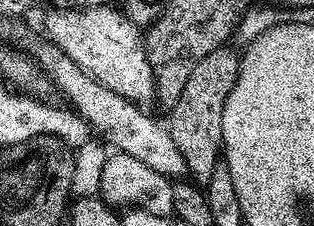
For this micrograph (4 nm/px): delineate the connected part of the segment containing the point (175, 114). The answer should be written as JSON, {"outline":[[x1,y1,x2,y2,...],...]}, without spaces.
{"outline":[[226,47,211,51,199,59,195,71,183,83,183,95,179,95,179,103,168,114,167,126,179,155,183,155,188,176,198,186,204,187,211,179,211,171,215,171,215,159,223,156,221,136,223,135,223,107,227,103,227,95,235,87,238,54,233,54,232,48]]}

